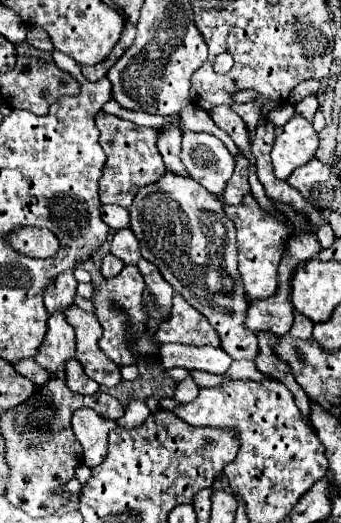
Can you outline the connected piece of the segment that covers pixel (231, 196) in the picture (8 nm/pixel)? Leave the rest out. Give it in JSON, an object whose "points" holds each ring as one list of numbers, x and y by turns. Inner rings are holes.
{"points":[[235,155,235,173,229,179,229,185,225,187,223,193,225,205,239,205,243,201,243,195,251,191,247,183,247,173,249,173,249,161,243,155]]}

